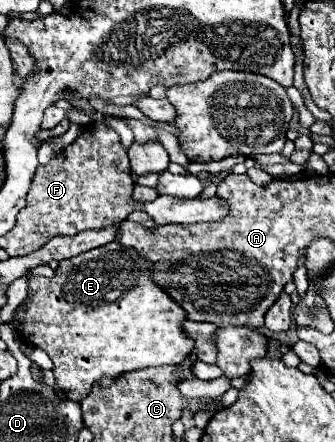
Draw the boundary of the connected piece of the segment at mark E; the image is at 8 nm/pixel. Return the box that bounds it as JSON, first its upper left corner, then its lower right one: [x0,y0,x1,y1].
[19,241,193,401]

